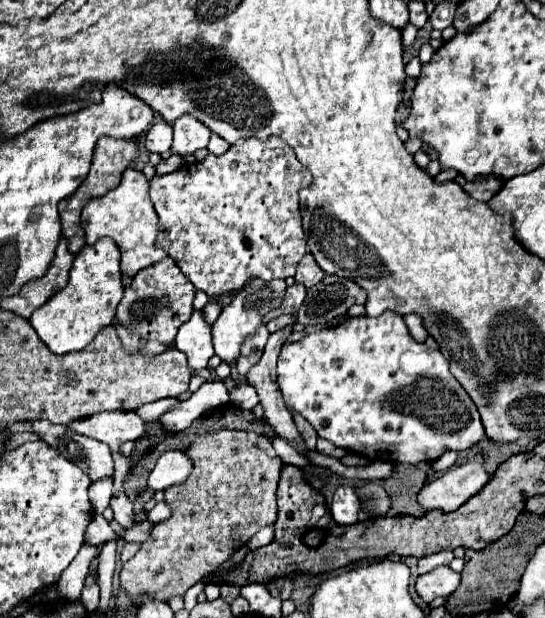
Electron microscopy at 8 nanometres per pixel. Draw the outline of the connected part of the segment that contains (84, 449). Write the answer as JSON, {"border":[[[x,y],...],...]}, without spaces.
{"border":[[[33,421],[33,431],[39,433],[49,447],[59,451],[59,455],[81,467],[91,481],[113,477],[113,457],[105,443],[77,435],[65,425],[53,425],[49,421]]]}

